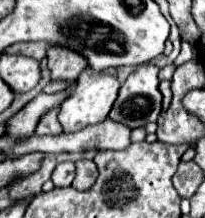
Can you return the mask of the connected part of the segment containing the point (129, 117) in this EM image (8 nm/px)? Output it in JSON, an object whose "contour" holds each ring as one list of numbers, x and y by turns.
{"contour":[[153,63,139,65,119,89,109,117,131,129,157,121,161,113,161,91,157,79,159,67]]}

